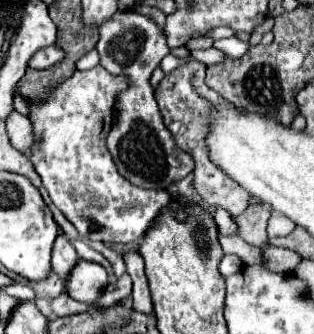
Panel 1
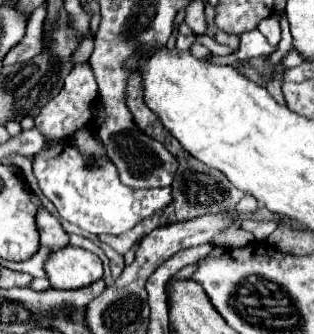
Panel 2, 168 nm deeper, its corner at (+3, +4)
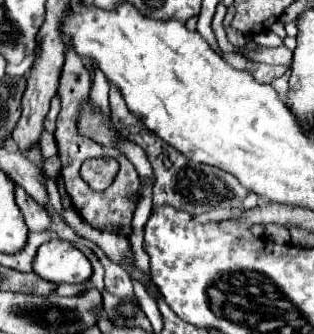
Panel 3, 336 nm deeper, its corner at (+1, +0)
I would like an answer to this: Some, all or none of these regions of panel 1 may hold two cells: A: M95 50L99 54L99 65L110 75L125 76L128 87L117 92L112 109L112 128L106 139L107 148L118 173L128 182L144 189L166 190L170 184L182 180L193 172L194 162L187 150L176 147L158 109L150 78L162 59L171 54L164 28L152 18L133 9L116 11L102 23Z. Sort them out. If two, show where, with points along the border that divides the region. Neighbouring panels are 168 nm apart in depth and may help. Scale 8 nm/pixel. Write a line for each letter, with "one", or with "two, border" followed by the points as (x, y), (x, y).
A: one

